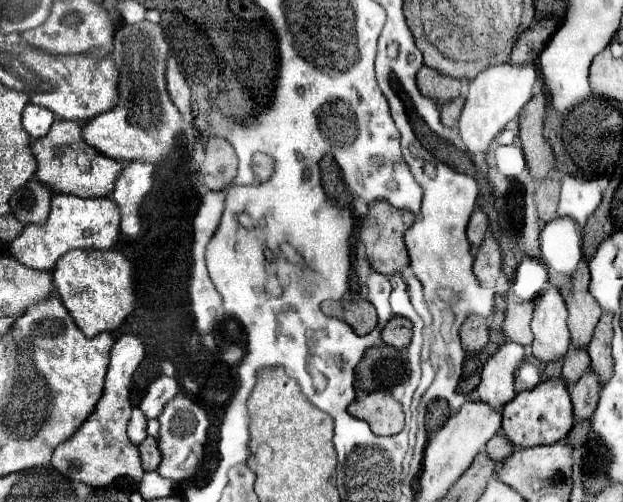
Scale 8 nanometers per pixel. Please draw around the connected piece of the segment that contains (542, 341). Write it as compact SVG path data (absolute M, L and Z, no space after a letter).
M557 288L545 290L541 296L535 298L533 310L533 344L531 354L541 362L563 360L565 352L569 350L569 328L565 324L567 308Z

